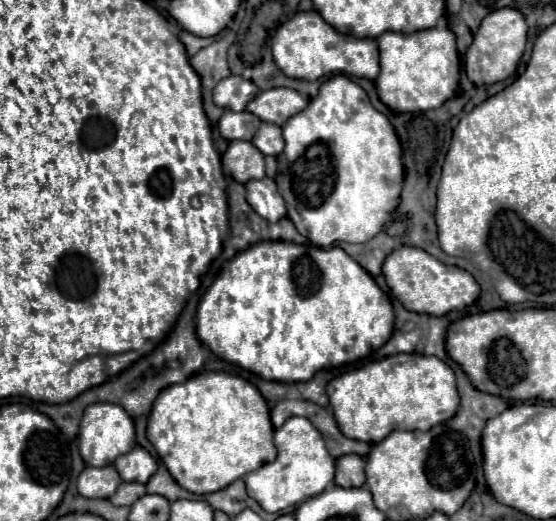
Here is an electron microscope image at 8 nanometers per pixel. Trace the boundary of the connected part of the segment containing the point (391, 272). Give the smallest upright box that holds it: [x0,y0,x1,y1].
[383,246,479,316]

